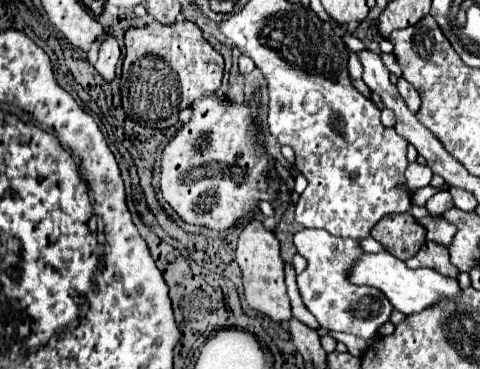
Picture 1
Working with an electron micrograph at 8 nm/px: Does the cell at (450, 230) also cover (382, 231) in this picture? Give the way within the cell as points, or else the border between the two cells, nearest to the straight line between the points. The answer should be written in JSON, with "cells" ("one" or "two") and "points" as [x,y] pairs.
{"cells":"two","points":[[416,218],[417,223],[422,228],[425,228],[426,242]]}

